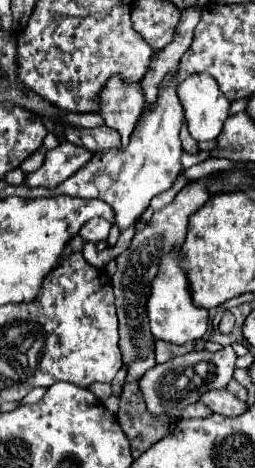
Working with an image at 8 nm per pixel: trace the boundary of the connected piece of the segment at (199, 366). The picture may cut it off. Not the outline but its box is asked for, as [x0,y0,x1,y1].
[139,346,235,418]

